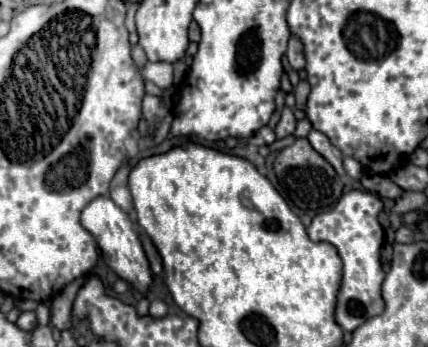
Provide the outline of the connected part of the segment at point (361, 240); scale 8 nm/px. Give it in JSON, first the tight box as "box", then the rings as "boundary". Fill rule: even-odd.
{"box":[308,191,385,331],"boundary":[[[350,191],[340,197],[332,211],[320,213],[312,219],[308,227],[308,237],[312,241],[326,241],[338,249],[344,263],[342,285],[336,297],[334,319],[344,331],[354,331],[364,321],[380,315],[384,311],[384,301],[380,287],[384,281],[384,269],[380,265],[380,247],[385,244],[384,230],[378,223],[382,211],[382,201],[368,191]]]}

